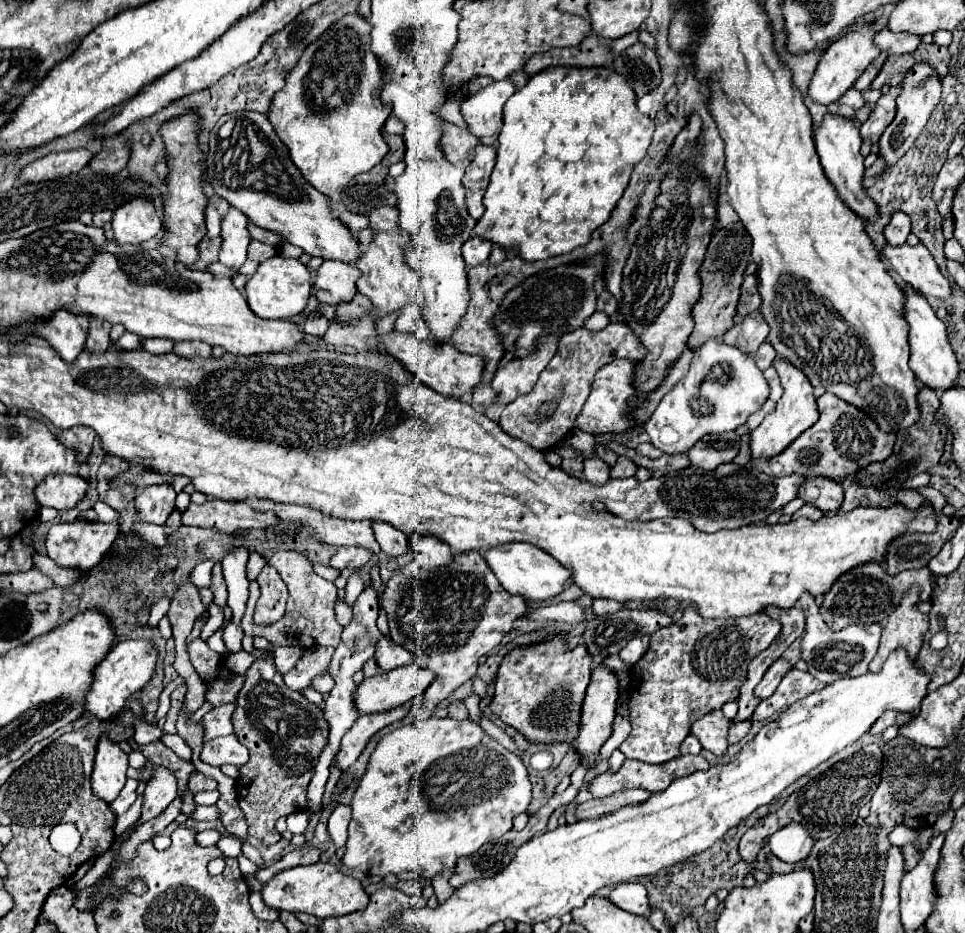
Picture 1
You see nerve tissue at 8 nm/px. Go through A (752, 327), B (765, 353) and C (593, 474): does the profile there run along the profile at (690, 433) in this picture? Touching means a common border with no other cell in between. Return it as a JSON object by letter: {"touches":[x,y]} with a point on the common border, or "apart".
{"A":{"touches":[736,347]},"B":{"touches":[756,364]},"C":"apart"}

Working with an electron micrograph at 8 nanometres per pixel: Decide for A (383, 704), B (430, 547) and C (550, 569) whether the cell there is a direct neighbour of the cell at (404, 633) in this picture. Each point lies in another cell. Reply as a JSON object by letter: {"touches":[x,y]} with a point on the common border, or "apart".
{"A":{"touches":[428,669]},"B":{"touches":[447,565]},"C":{"touches":[500,582]}}

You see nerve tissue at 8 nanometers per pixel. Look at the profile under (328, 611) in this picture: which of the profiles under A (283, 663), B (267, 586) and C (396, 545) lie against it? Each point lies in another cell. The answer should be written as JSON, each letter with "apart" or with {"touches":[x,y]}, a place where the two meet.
{"A":{"touches":[290,644]},"B":{"touches":[285,601]},"C":"apart"}

